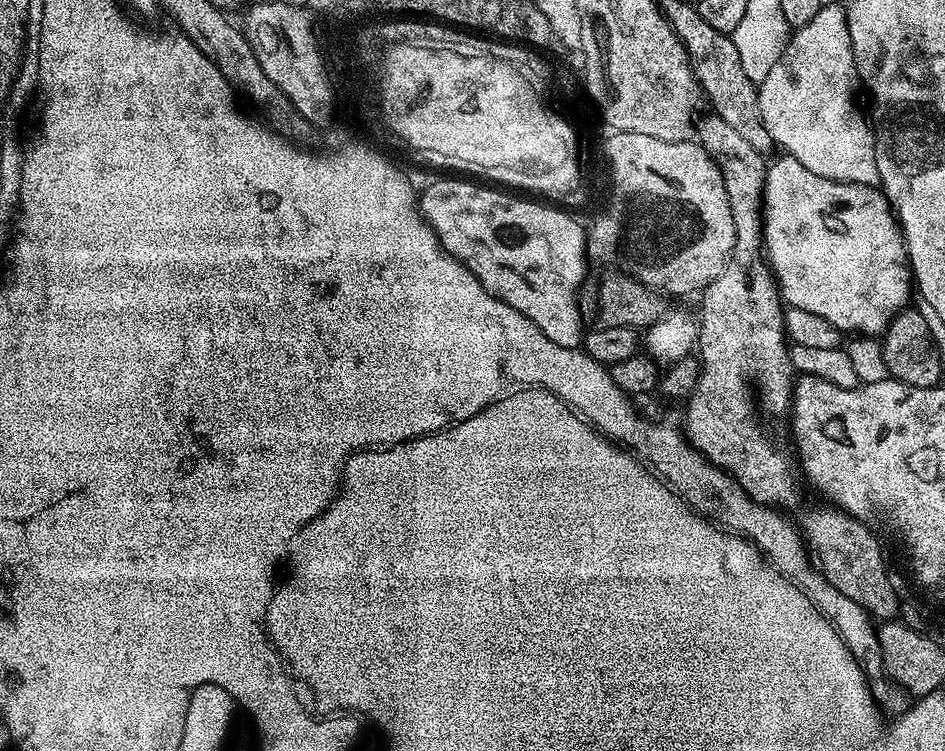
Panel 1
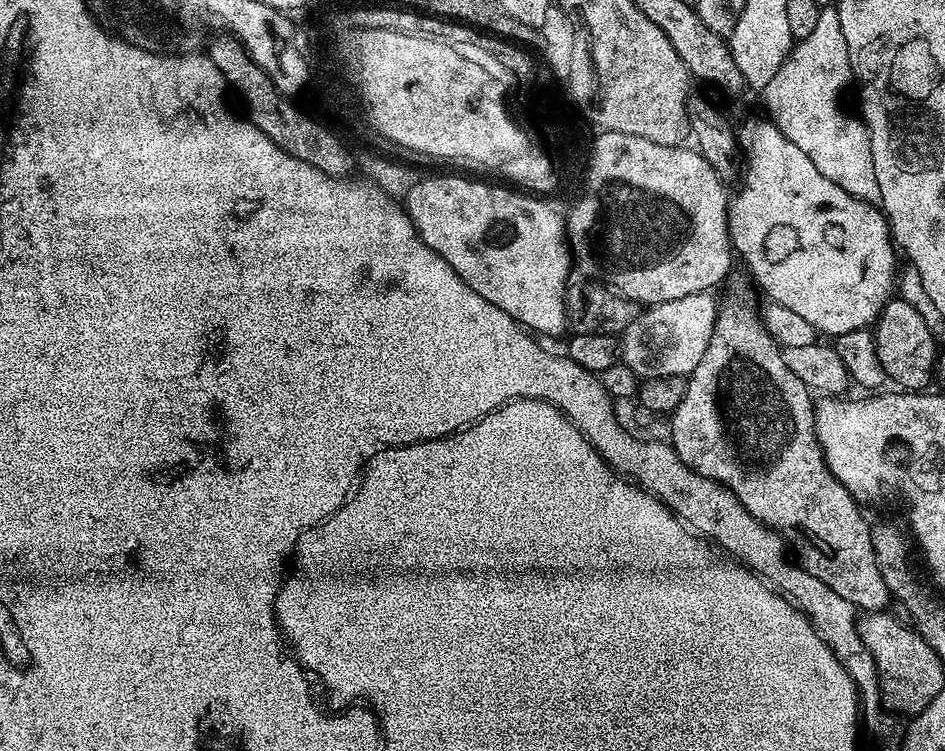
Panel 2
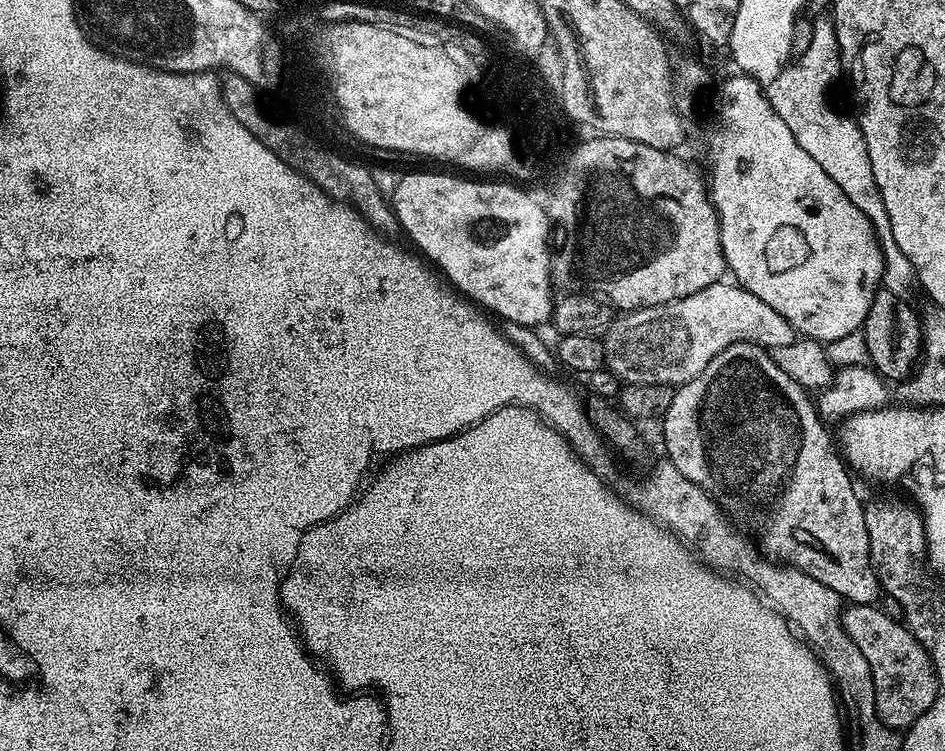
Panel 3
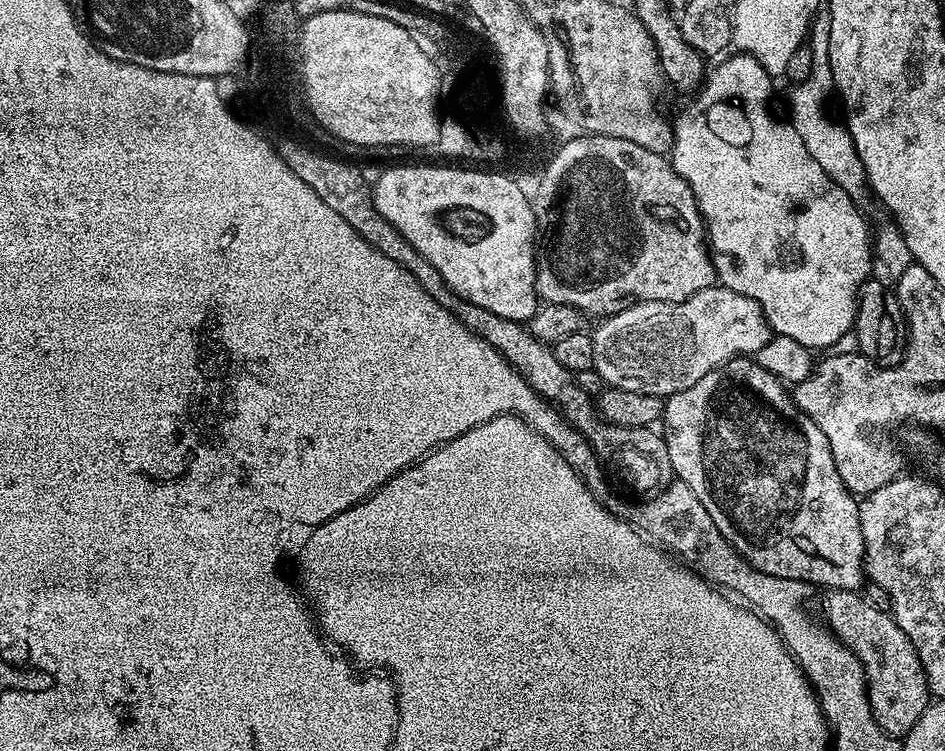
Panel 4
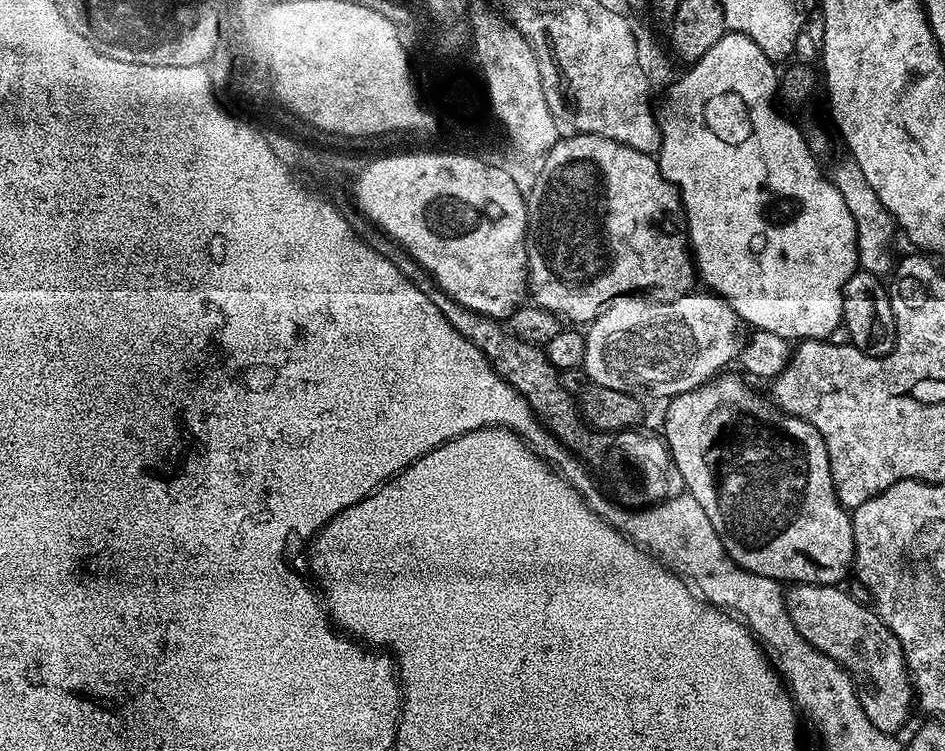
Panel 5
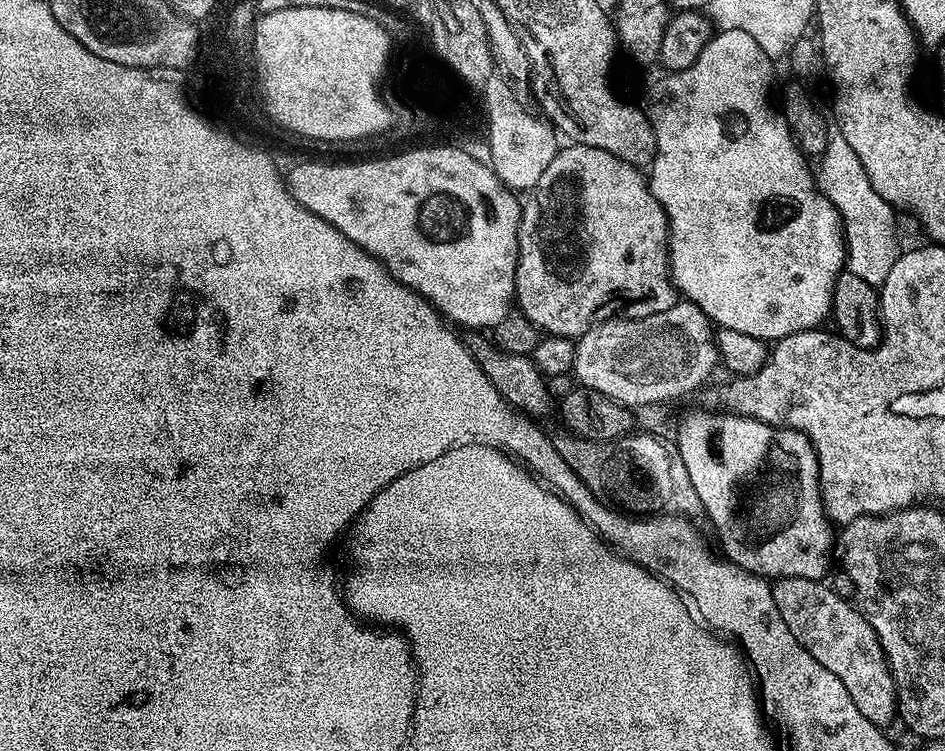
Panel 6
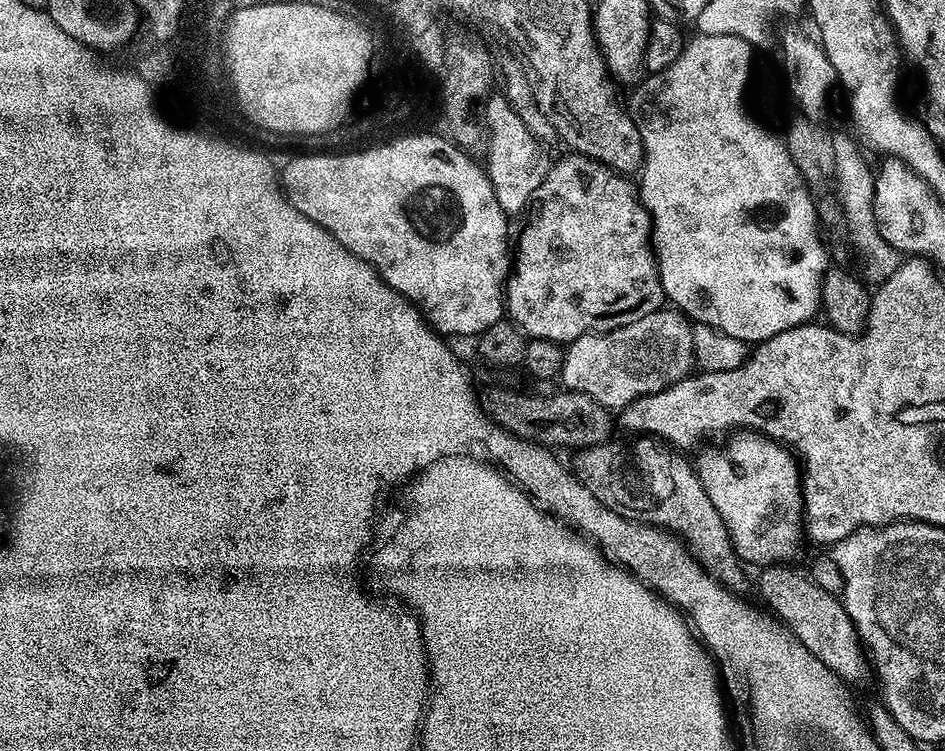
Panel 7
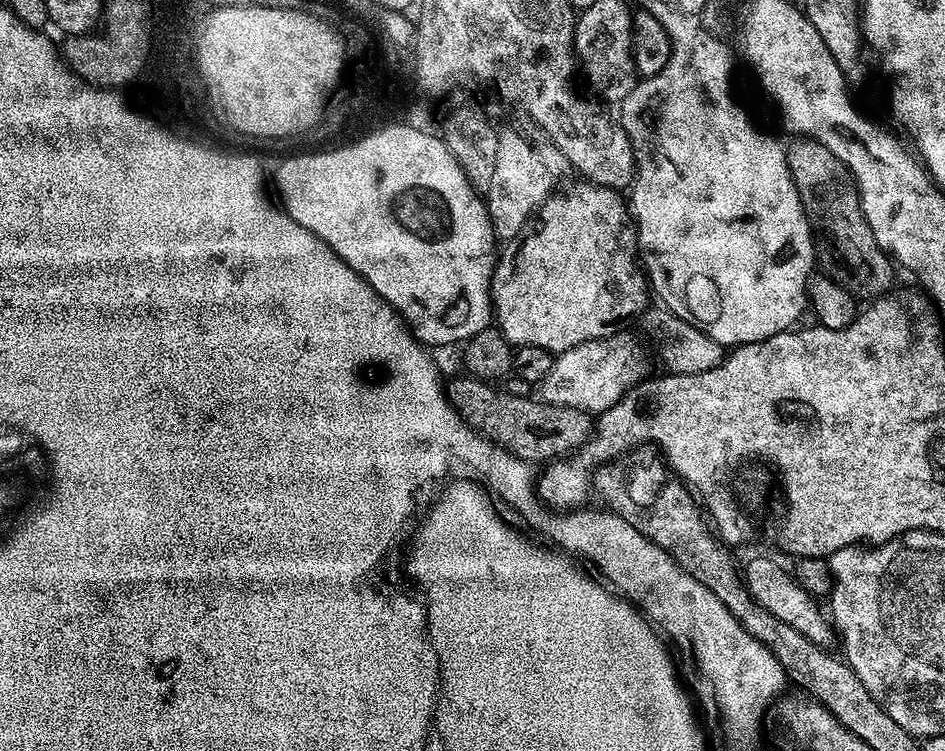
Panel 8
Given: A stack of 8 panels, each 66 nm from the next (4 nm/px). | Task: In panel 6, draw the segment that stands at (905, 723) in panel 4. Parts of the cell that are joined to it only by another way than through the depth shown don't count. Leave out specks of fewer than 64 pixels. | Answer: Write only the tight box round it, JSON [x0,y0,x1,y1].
[772,578,898,726]

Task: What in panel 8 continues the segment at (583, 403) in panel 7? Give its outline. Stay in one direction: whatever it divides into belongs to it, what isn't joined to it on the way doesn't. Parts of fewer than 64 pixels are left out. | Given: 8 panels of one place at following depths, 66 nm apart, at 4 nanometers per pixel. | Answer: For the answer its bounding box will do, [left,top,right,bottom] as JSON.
[447,376,594,462]

